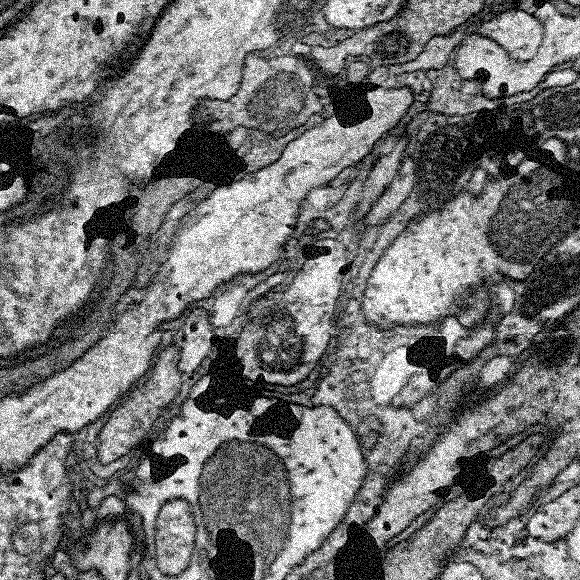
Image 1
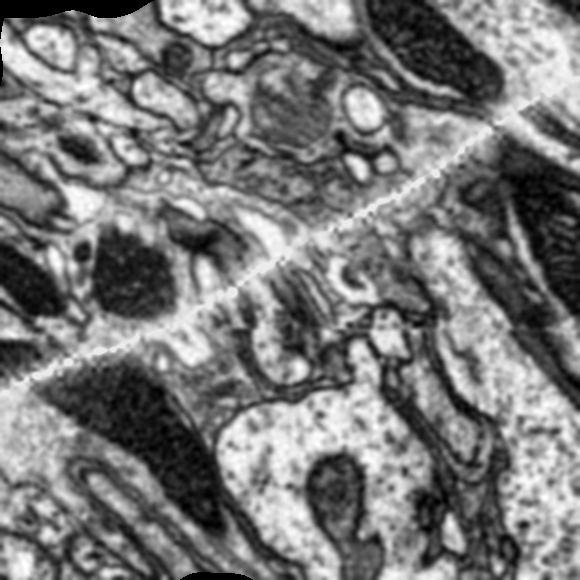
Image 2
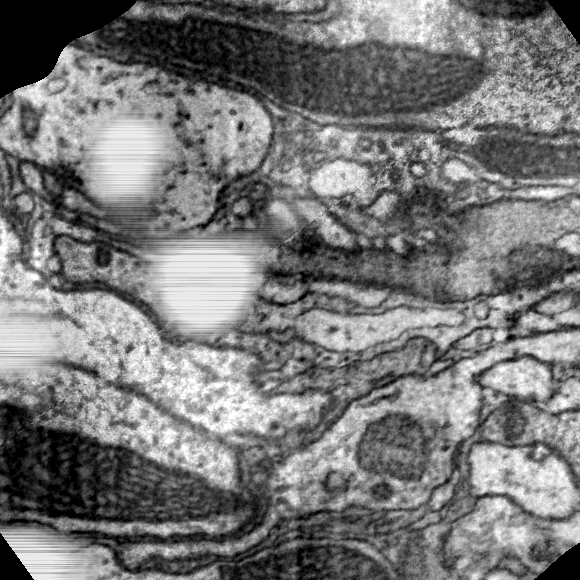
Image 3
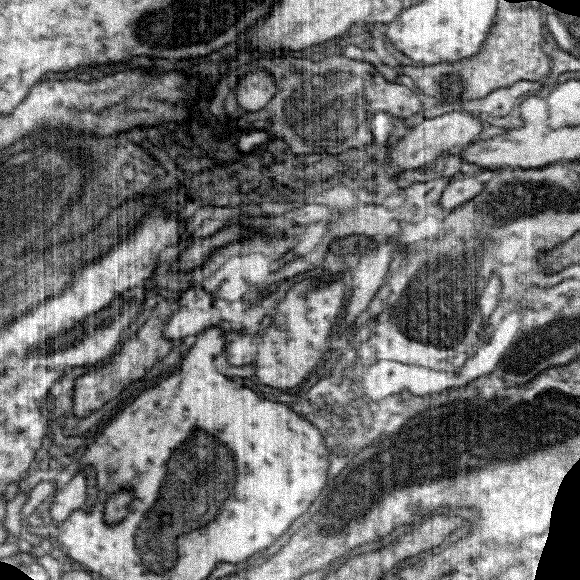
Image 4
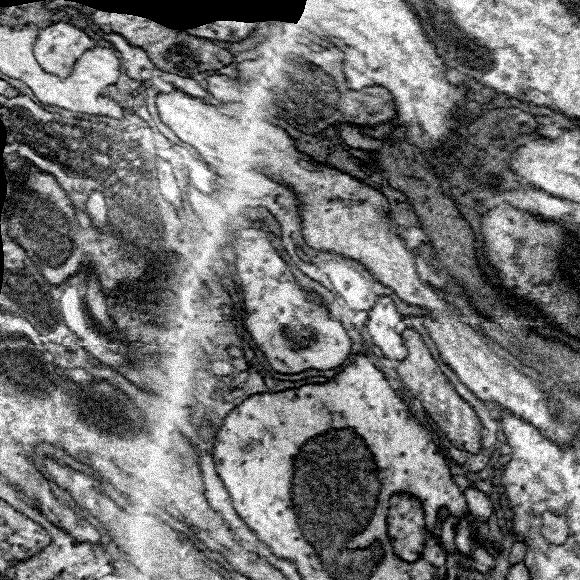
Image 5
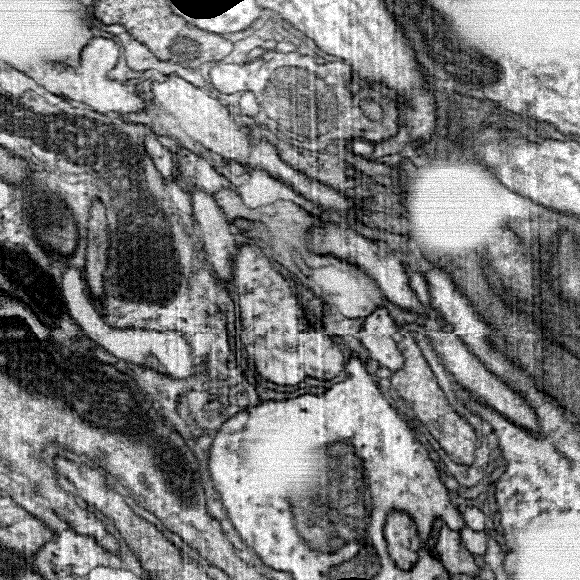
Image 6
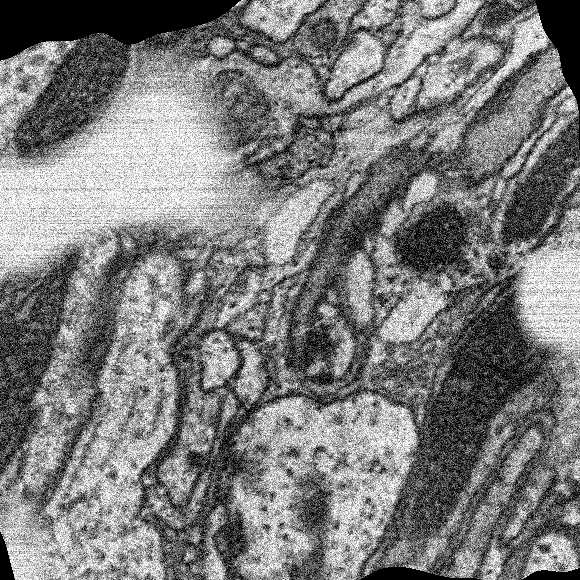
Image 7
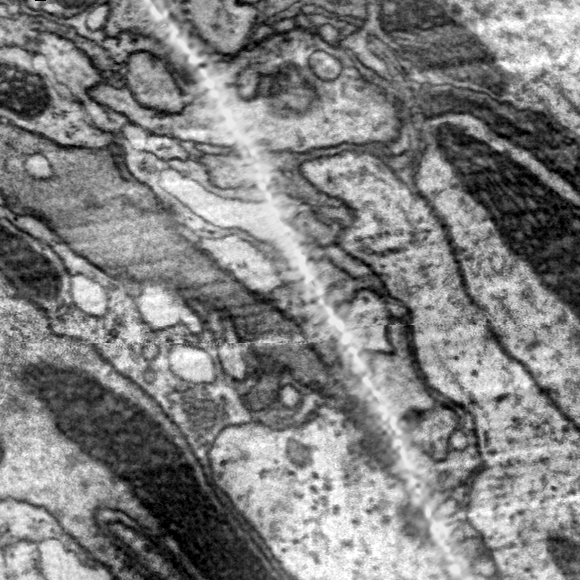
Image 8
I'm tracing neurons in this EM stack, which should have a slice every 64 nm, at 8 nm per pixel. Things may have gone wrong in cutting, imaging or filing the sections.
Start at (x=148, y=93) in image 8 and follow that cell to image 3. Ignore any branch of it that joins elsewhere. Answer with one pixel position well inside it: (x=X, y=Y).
(x=524, y=378)

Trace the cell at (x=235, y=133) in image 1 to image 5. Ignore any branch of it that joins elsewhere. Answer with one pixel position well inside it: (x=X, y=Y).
(x=350, y=134)

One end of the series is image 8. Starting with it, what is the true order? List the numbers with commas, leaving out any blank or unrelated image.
8, 3, 7, 2, 4, 6, 5, 1

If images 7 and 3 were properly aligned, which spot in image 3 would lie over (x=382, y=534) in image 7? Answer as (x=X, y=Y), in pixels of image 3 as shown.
(x=157, y=65)

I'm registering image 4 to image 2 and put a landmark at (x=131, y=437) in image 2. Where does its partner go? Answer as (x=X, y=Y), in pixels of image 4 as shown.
(x=413, y=480)

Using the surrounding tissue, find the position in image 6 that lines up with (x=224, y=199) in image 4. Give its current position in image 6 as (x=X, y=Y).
(x=376, y=219)

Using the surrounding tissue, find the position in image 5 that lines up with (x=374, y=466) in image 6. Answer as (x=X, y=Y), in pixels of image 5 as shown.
(x=377, y=455)

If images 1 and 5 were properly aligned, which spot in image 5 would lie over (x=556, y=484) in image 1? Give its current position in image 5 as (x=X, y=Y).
(x=20, y=495)

